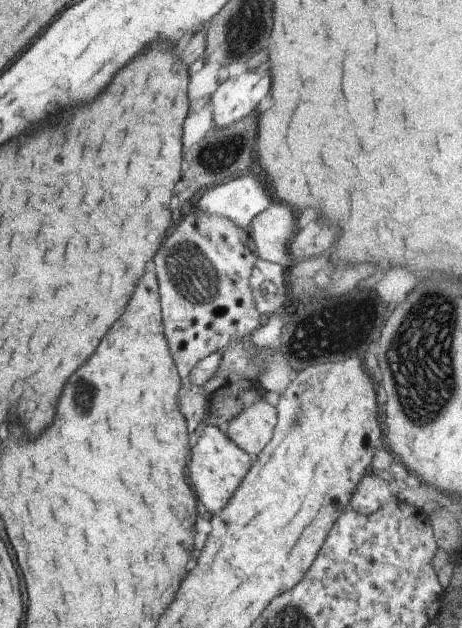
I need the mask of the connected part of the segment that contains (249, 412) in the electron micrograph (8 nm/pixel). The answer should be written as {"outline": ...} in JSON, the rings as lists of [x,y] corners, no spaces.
{"outline":[[[265,399],[243,406],[231,420],[228,420],[226,435],[251,458],[269,442],[274,424],[276,410]]]}

